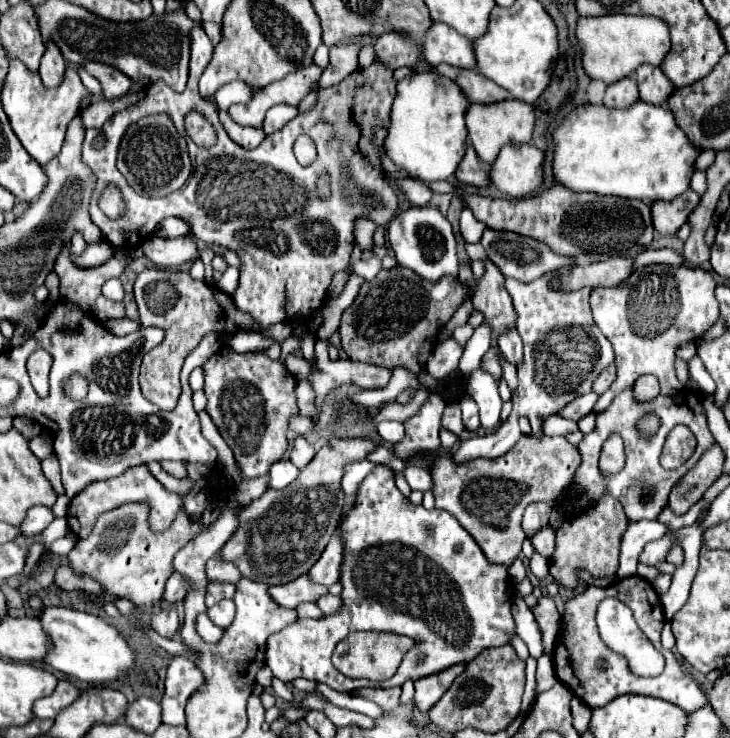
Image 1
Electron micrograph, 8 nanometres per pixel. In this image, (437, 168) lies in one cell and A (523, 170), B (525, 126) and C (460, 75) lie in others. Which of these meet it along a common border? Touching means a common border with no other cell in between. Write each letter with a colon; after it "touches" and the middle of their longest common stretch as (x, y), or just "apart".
A: apart
B: touches (465, 125)
C: touches (456, 82)

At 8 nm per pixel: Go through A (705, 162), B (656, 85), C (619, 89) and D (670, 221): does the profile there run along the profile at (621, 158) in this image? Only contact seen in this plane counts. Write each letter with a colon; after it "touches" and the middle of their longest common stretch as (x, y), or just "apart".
A: touches (696, 159)
B: touches (652, 103)
C: touches (620, 108)
D: touches (670, 200)

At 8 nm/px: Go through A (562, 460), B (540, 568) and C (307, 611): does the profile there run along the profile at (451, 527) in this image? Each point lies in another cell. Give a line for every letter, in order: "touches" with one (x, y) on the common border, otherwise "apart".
A: touches (472, 536)
B: apart
C: touches (311, 618)

